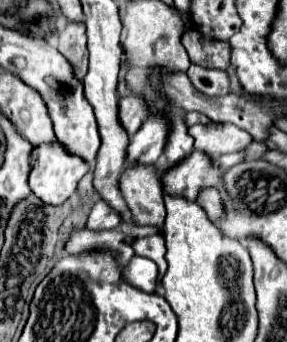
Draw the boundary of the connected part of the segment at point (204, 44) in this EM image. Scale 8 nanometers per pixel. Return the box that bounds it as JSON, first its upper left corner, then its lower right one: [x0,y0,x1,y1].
[181,29,229,69]

